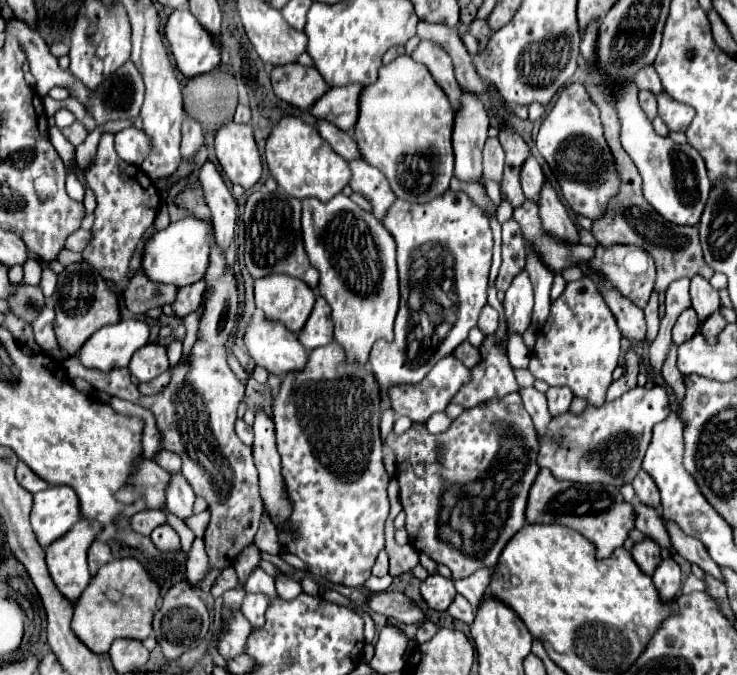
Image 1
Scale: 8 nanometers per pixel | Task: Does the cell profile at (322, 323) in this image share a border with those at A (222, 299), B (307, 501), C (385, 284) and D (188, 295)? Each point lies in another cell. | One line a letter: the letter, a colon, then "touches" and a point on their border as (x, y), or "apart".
A: apart
B: touches (321, 345)
C: touches (330, 313)
D: apart

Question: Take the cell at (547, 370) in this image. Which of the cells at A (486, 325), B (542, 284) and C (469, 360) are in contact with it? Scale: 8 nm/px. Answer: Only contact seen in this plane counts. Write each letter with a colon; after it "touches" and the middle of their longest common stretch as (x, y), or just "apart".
A: apart
B: touches (548, 316)
C: apart

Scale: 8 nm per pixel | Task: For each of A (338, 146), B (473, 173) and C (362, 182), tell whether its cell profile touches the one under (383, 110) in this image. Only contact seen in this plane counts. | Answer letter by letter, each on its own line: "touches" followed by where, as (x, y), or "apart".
A: touches (356, 144)
B: touches (452, 144)
C: touches (381, 173)

